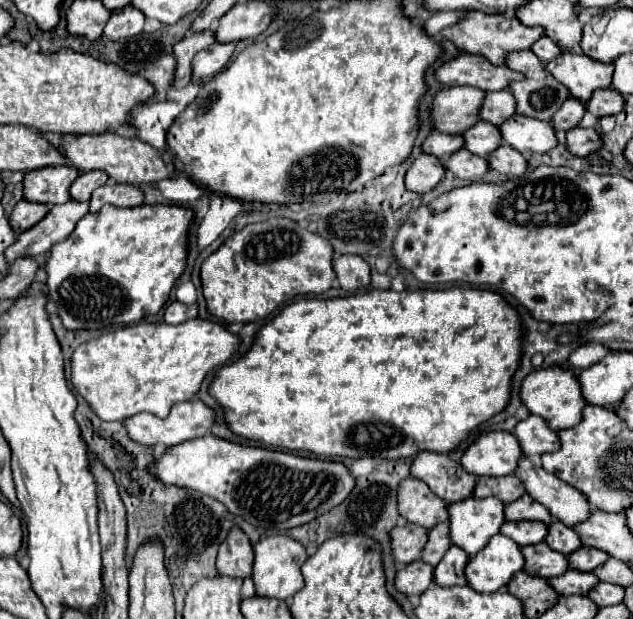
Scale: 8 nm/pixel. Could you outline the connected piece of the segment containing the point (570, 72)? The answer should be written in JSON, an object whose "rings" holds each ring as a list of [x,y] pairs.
{"rings":[[[563,52],[559,58],[545,64],[547,72],[561,82],[569,94],[581,102],[587,102],[597,88],[611,86],[611,64],[595,62],[583,54]]]}

